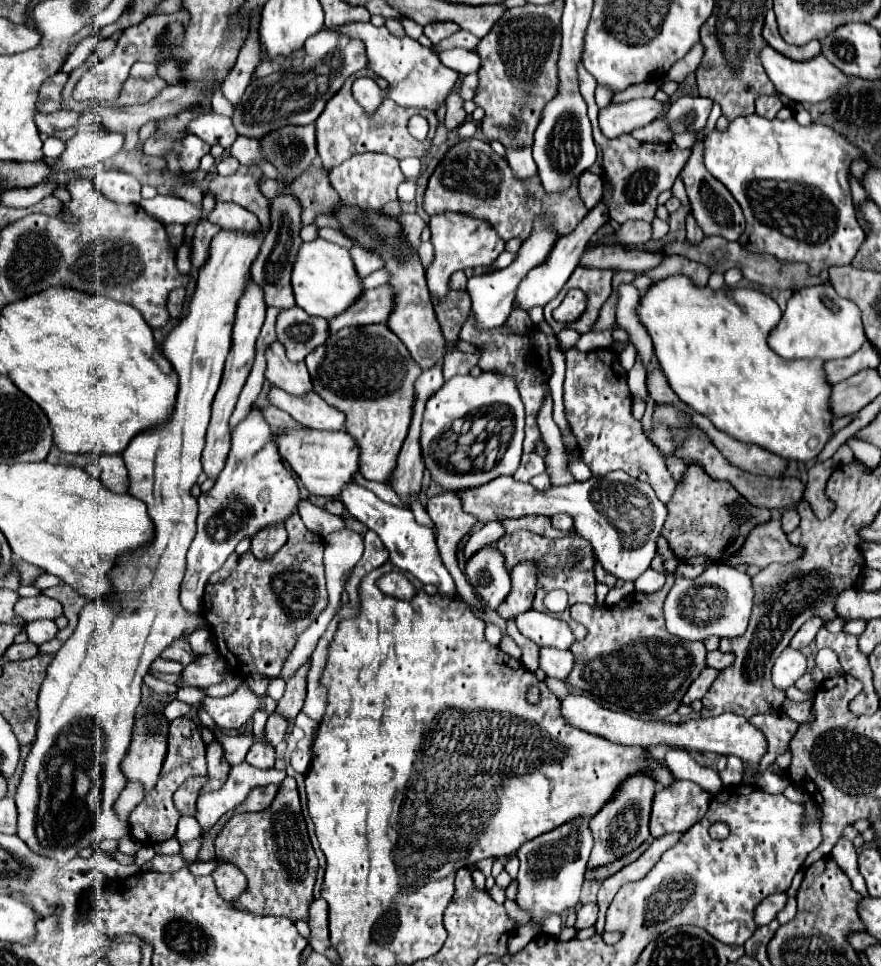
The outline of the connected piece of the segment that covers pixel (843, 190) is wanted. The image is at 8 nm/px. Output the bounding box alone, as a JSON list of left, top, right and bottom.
[705,113,865,273]

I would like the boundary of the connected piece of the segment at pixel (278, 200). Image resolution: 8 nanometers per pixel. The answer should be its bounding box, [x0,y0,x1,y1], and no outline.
[251,193,301,309]

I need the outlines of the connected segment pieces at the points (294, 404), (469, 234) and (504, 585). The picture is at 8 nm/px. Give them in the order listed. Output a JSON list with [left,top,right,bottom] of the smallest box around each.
[[269,387,345,431],[427,213,505,297],[465,547,511,609]]

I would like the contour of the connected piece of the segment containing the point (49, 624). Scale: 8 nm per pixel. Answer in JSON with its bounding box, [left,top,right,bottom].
[25,619,57,645]

